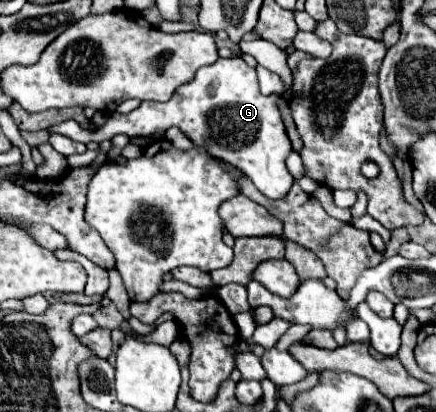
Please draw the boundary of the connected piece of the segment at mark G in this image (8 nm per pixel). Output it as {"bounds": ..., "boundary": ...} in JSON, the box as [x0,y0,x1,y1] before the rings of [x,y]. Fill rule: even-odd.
{"bounds":[93,58,295,200],"boundary":[[[219,58],[219,62],[197,70],[193,82],[179,86],[169,102],[143,102],[129,114],[109,114],[107,122],[93,132],[93,142],[101,144],[103,140],[111,140],[115,134],[125,134],[129,138],[155,138],[157,130],[177,126],[193,144],[205,146],[209,154],[243,170],[261,194],[279,200],[287,196],[295,178],[285,166],[291,142],[285,134],[277,100],[279,96],[269,98],[259,92],[255,68],[247,66],[241,58]]]}

